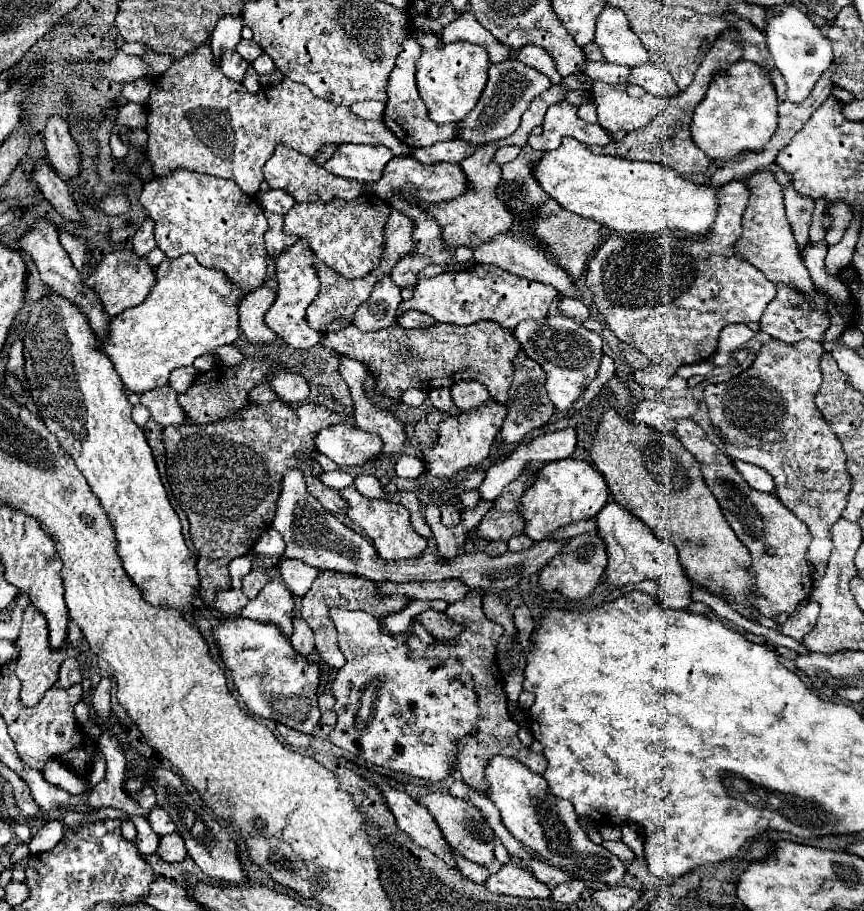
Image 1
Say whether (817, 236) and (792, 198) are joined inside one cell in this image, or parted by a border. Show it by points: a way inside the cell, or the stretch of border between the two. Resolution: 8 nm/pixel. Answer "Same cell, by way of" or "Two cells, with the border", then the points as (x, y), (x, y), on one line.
Two cells, with the border (810, 243), (810, 227), (815, 209), (814, 201)

